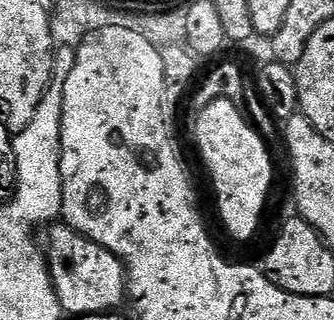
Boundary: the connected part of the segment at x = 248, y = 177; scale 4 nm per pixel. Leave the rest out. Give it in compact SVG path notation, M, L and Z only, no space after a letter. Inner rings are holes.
M212 98L207 103L196 116L196 144L212 175L225 230L236 240L248 240L259 230L264 216L264 203L272 188L272 156L232 98Z

